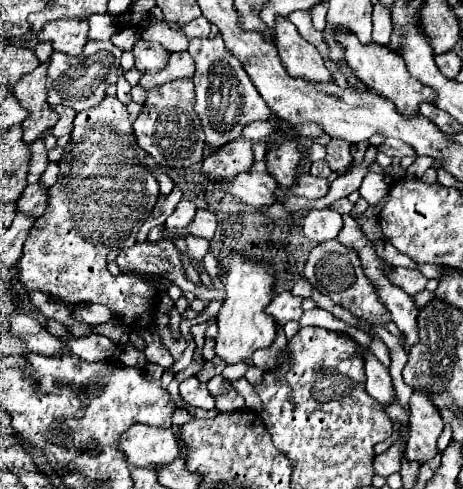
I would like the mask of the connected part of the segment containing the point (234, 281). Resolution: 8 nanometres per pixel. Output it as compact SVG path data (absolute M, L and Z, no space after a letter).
M232 255L218 263L220 281L226 287L226 301L218 313L218 337L216 337L216 355L228 365L244 363L252 359L256 349L266 349L276 337L276 321L264 313L264 307L272 299L272 275L270 271L252 261L244 261L238 255Z

